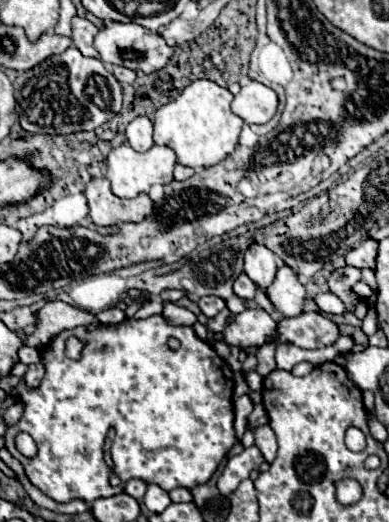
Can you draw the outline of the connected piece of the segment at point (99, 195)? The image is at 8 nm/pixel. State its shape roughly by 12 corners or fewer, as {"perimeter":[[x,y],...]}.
{"perimeter":[[105,177],[85,195],[95,225],[137,223],[153,213],[153,201],[115,197]]}

